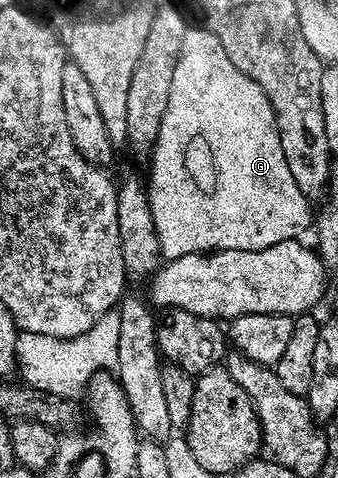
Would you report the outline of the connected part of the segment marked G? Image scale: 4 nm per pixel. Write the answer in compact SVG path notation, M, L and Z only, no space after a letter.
M201 27L187 28L184 35L182 50L179 55L179 62L176 63L176 71L173 74L172 93L168 100L168 109L164 112L163 122L160 123L159 135L156 136L154 150L149 154L148 161L150 161L150 181L148 180L148 192L150 194L150 206L152 207L152 219L156 223L156 235L158 242L162 248L163 258L167 262L179 259L180 256L192 255L193 253L213 253L215 250L227 249L228 251L260 251L261 249L272 247L273 244L280 243L282 240L290 238L297 238L300 233L308 230L312 225L312 211L310 213L310 205L312 205L311 198L304 195L304 191L300 191L300 187L296 187L296 179L292 179L292 171L288 171L288 159L284 159L284 151L280 147L280 135L278 134L278 127L276 123L276 115L272 103L268 99L268 95L264 95L264 91L252 79L248 79L248 75L244 75L244 71L240 71L236 67L236 63L232 63L232 59L228 59L228 51L224 51L224 43L220 43L220 39L216 39L216 35L212 35L212 31Z

